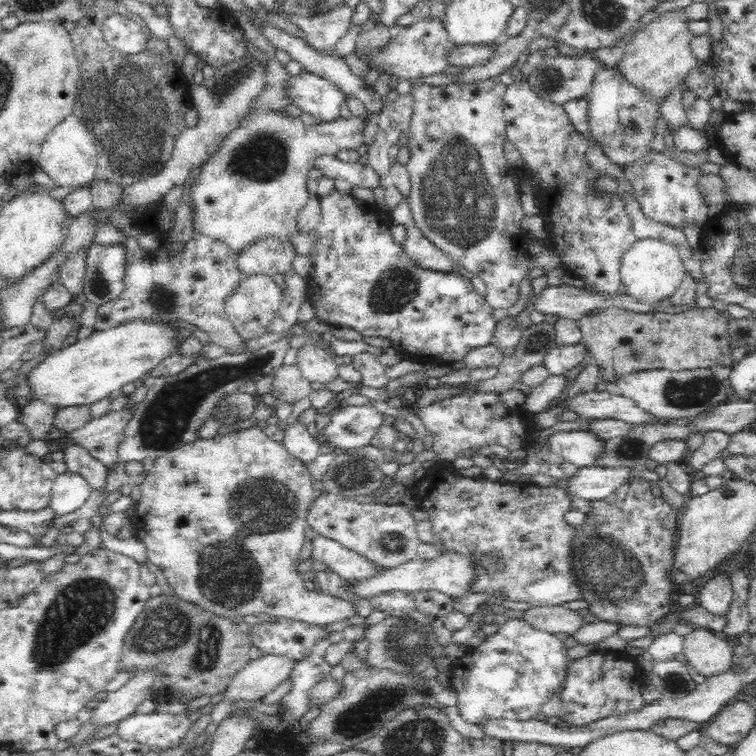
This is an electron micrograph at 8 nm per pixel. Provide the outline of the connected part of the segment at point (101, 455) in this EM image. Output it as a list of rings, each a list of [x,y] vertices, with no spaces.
[[[135,408],[123,409],[113,413],[106,413],[101,417],[91,418],[83,427],[66,433],[64,438],[52,438],[48,440],[52,450],[65,450],[70,445],[76,445],[88,451],[93,459],[107,466],[109,470],[114,468],[118,460],[118,444],[124,434],[124,426],[130,420]]]

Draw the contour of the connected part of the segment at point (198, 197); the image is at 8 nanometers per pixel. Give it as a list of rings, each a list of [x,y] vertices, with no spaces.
[[[250,111],[238,128],[224,138],[218,151],[203,164],[198,184],[192,188],[190,197],[194,201],[195,234],[219,238],[236,253],[250,242],[266,236],[287,242],[288,236],[298,230],[298,211],[310,198],[306,185],[310,180],[308,172],[313,168],[313,161],[323,155],[336,156],[339,150],[356,151],[363,144],[366,125],[364,118],[353,115],[344,120],[339,116],[329,122],[317,123],[314,128],[307,128],[298,117],[285,115],[281,111]]]

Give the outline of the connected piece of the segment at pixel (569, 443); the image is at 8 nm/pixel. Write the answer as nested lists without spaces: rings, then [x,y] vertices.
[[[574,430],[550,434],[546,443],[547,450],[552,454],[560,454],[565,462],[576,464],[578,467],[592,465],[598,452],[602,450],[602,439],[588,431]]]

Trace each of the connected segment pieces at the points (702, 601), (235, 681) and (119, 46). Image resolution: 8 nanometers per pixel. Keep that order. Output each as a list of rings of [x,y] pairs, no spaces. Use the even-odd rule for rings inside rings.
[[[720,572],[716,576],[709,575],[706,578],[707,582],[699,586],[697,604],[714,615],[725,616],[733,599],[733,586],[728,572]]]
[[[264,656],[250,660],[244,668],[237,671],[222,690],[224,702],[258,700],[272,692],[289,678],[296,661],[284,656]]]
[[[108,17],[102,25],[104,40],[118,52],[133,55],[146,48],[147,37],[138,24],[121,17]]]

